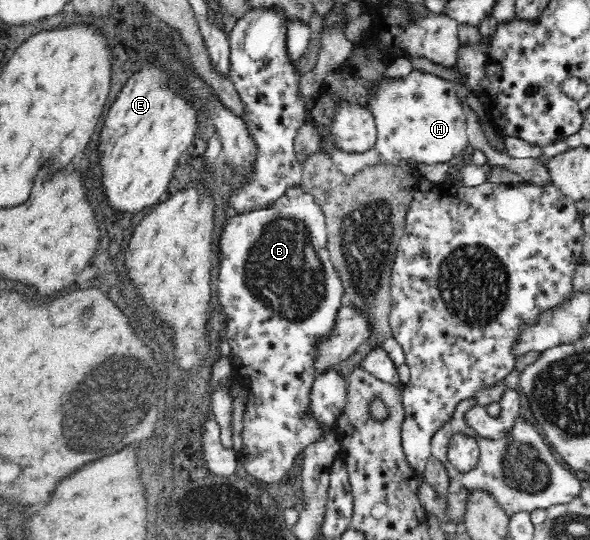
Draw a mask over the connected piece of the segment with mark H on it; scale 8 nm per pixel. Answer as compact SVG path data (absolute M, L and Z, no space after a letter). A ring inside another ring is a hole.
M349 56L344 57L337 64L330 64L324 74L320 87L306 99L306 122L312 124L322 136L326 145L326 153L331 158L333 166L344 176L352 178L354 175L375 166L395 166L397 169L406 161L415 161L418 165L435 165L435 163L458 163L465 147L470 144L466 127L466 114L456 93L456 85L447 79L437 77L433 73L425 73L421 69L412 69L405 75L383 74L377 81L369 81L359 75L357 67L349 62ZM343 104L357 104L369 113L376 124L377 139L371 150L361 153L345 151L338 145L335 136L335 119Z

